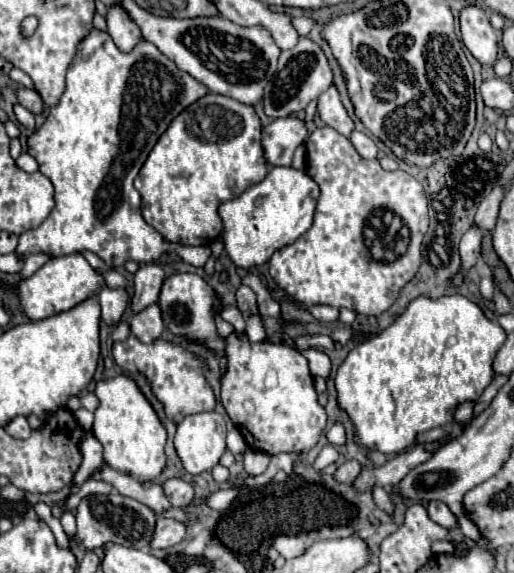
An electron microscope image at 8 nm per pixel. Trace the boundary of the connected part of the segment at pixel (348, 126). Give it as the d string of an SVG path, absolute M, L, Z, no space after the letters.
M334 84L324 94L318 96L318 114L324 124L328 124L330 128L338 130L344 136L350 136L350 132L354 130L354 122L348 116L346 108L340 100L340 92Z

